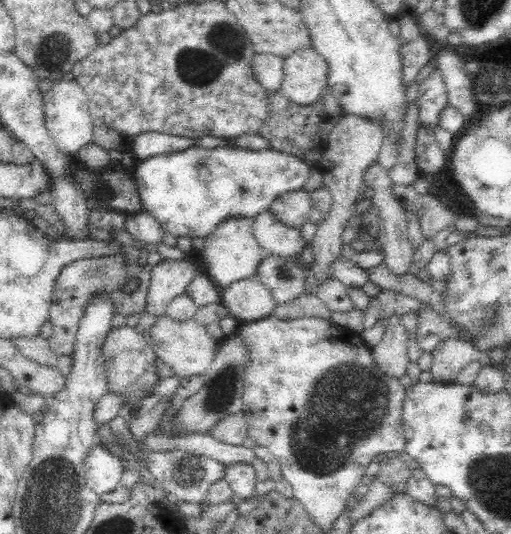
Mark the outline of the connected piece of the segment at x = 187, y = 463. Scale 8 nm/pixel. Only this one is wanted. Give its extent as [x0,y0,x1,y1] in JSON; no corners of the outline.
[146,450,224,502]

